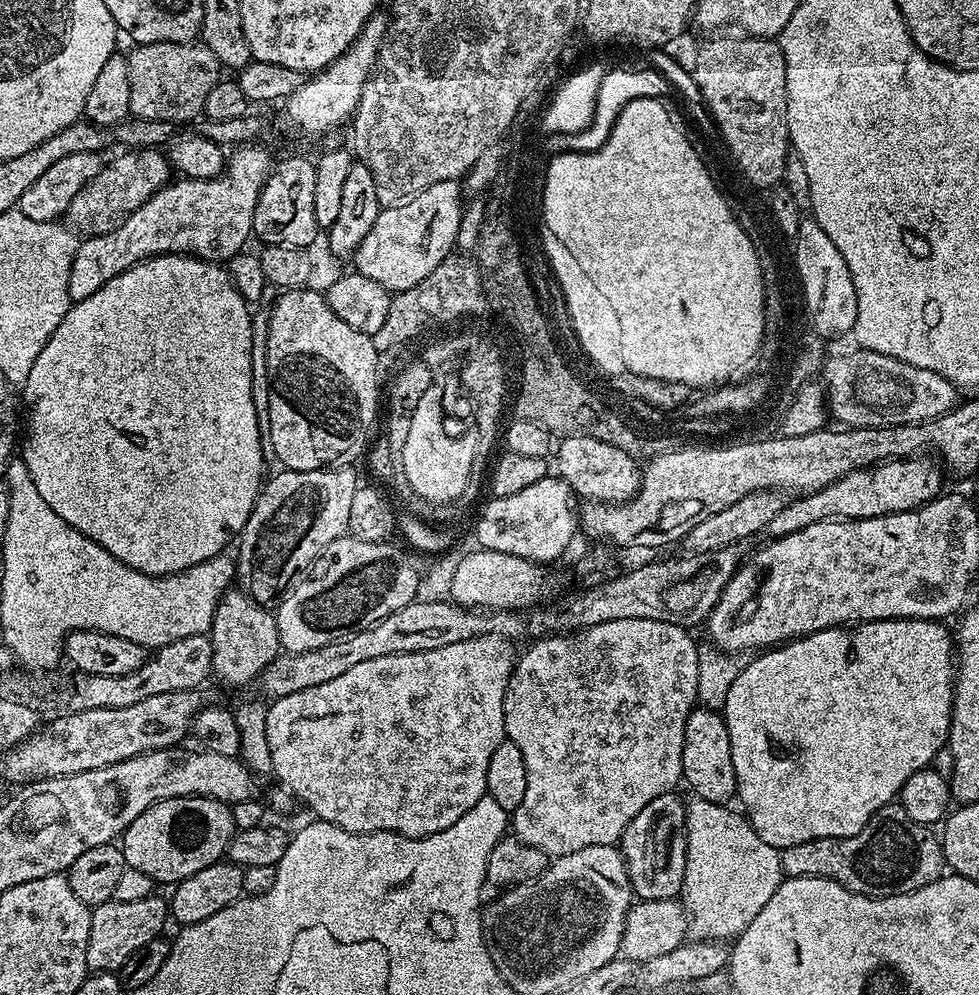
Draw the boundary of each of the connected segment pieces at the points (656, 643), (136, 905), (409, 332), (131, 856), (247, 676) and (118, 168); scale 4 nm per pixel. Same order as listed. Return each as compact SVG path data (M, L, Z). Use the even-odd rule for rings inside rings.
M618 618L614 622L602 622L598 626L590 626L583 628L580 632L569 632L563 636L545 636L537 639L529 646L525 652L519 653L518 659L512 666L510 674L510 682L506 686L506 694L504 695L504 734L507 739L514 742L514 746L518 746L518 750L522 750L522 758L526 761L526 794L522 797L522 802L510 814L510 828L514 833L515 839L522 841L528 848L536 848L539 852L543 852L549 858L565 856L566 854L574 854L574 850L582 850L586 846L602 846L603 844L616 844L620 836L626 830L626 826L630 826L630 821L642 811L642 809L650 802L654 802L654 798L658 798L658 794L666 794L673 791L682 780L682 738L686 730L686 718L690 715L693 708L697 707L698 701L698 654L700 648L698 644L692 641L693 633L689 629L682 626L674 626L670 622L654 622L654 618Z
M159 894L138 898L134 902L118 902L110 899L92 908L90 918L90 942L86 942L86 962L92 972L119 973L123 963L136 950L159 937L164 923L170 920L170 904Z
M451 256L439 263L418 284L410 290L395 293L386 316L385 325L372 336L376 351L387 354L388 351L402 346L430 330L452 324L470 316L477 318L486 310L488 296L479 273L479 267L473 262L466 262L458 256Z
M205 796L166 798L130 822L122 837L124 860L127 867L142 870L157 885L175 886L190 874L221 863L237 831L231 807L221 800Z
M238 588L227 590L215 608L210 638L212 642L212 676L220 679L228 688L240 688L243 684L250 683L251 680L253 683L264 668L270 666L270 662L282 652L275 615L265 605L259 605Z
M137 148L124 150L112 161L105 163L100 172L78 194L74 202L70 202L66 213L66 220L77 233L85 237L101 236L118 226L142 202L146 202L158 189L169 183L174 169L165 153L155 148Z

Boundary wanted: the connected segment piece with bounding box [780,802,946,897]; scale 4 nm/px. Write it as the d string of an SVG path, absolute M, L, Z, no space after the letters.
M898 802L879 808L858 830L858 834L846 838L814 838L810 842L798 842L780 853L780 865L788 878L826 878L838 882L846 890L859 896L899 896L902 892L913 892L930 882L940 879L945 871L944 851L940 849L937 833L927 824L919 824L902 810Z

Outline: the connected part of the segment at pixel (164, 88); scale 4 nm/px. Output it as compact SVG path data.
M150 42L137 44L127 53L130 76L130 113L138 120L192 120L204 111L206 97L222 79L218 58L203 42L183 44L182 42Z

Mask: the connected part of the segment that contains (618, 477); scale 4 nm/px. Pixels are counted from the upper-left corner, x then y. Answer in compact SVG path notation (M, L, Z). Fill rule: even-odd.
M566 436L555 445L555 456L554 468L559 479L566 481L577 497L584 496L580 498L587 501L628 502L640 490L641 465L626 450L610 446L610 442L598 442L598 438L589 436Z

